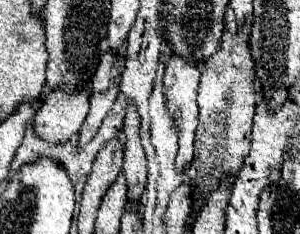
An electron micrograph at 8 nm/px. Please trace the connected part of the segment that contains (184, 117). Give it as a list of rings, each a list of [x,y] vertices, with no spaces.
[[[171,56],[167,68],[165,68],[165,78],[163,78],[163,86],[165,86],[165,106],[167,106],[167,114],[171,116],[177,132],[179,132],[179,152],[175,158],[175,170],[183,172],[187,168],[187,164],[191,164],[193,160],[193,136],[195,136],[195,128],[197,128],[197,84],[199,84],[199,70],[191,64],[187,64],[185,60],[181,60],[181,56]]]

